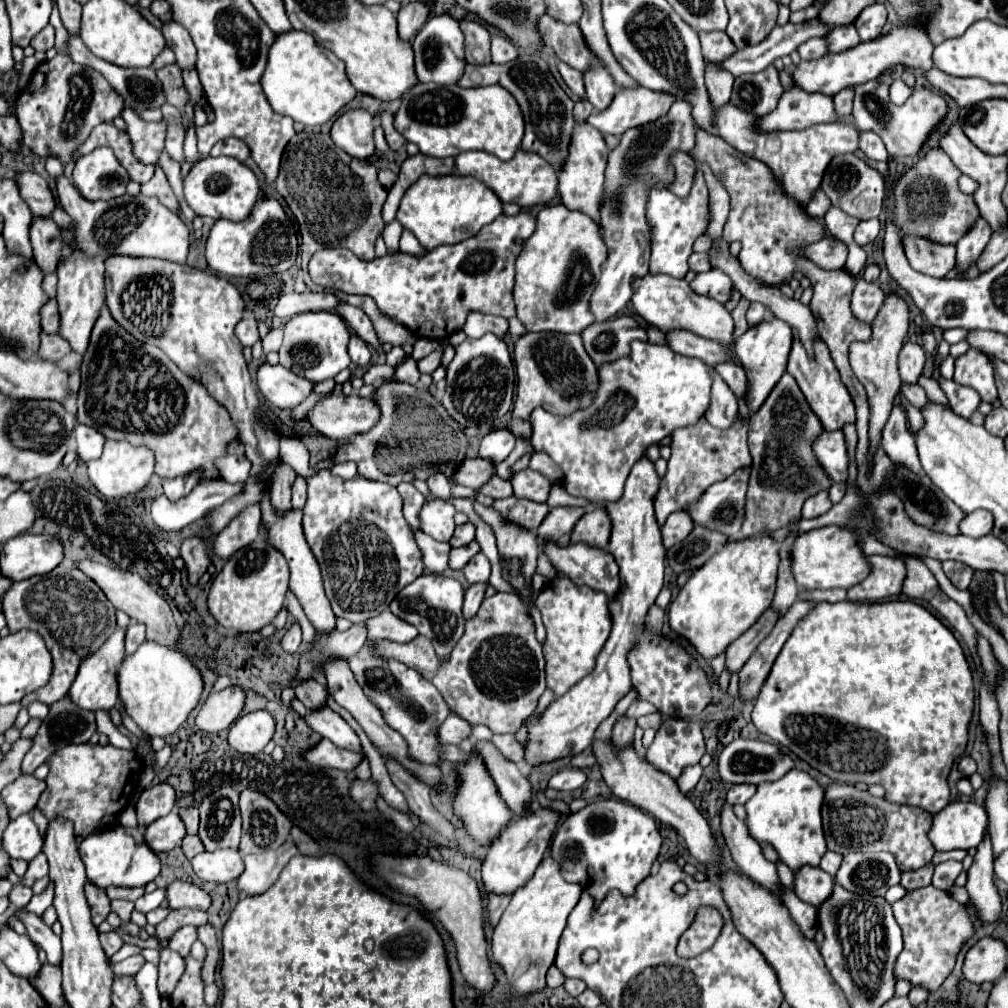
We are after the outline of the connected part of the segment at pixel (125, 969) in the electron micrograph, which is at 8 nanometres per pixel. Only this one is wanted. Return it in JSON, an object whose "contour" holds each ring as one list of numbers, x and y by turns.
{"contour":[[130,956,130,958,114,964,112,970,114,970,116,976,132,976,132,974,136,974,140,970,142,964,144,964,144,958,142,956]]}

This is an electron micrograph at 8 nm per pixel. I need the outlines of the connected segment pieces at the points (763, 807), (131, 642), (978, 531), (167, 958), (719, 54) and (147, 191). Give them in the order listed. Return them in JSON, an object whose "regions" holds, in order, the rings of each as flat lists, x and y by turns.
{"regions":[[[794,768,782,776,782,780,758,784,756,794,746,802,746,826,750,836,758,842,772,844,780,862,784,862,792,872,798,872,802,866,818,866,826,852,820,820,822,790,824,788,810,774]],[[130,624,126,630,126,654,136,652,136,648,144,642,144,626,142,624]],[[976,510,976,512,966,514,960,524,960,532,970,538,988,536,992,532,992,528,994,528,994,518,986,510]],[[164,948,160,952,160,962,158,962,158,976,166,976,166,980,158,980,158,992,162,992,162,996,170,996,174,986,182,977,184,970,184,958,176,952,172,952,170,948]],[[702,32,700,44,702,44,704,58,710,62,720,62,726,56,734,54,736,50,732,40,726,36,726,32]],[[156,166,154,178,152,178,150,182,142,184,142,194,144,194,144,196,156,196,156,198,158,198,166,208,170,208,174,214,180,212,180,204,178,204,174,192,172,192,172,188,170,188,170,184,168,184,168,180,166,180,166,174,164,174,164,170,162,170,160,166]]]}

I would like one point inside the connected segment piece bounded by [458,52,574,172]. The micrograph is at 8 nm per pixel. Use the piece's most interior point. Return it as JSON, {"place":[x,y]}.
{"place":[547,110]}

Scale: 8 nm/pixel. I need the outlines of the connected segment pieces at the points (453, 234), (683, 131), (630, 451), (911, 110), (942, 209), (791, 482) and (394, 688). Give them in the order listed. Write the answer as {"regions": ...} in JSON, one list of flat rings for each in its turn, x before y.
{"regions":[[[420,176,404,194,396,220,408,228,426,250,442,244,458,244,474,236,482,226,490,224,502,214,502,202,472,176]],[[676,100,666,116,662,116,654,124,644,124,642,128,626,130,618,146,610,150,608,166,606,166,606,192,602,196,600,222,598,222,602,238,608,248,608,258,606,258,606,264,602,266,602,278,598,280,598,286,592,296,592,312,596,316,596,322,604,322,612,318,614,314,618,314,632,298,632,288,630,288,632,278,648,274,652,232,650,232,650,224,646,218,646,200,652,188,670,188,670,184,674,184,674,168,670,168,670,156,674,156,674,152,690,154,696,144,696,132,698,132,698,126,694,124,690,104,686,104,686,100]],[[634,342,630,356,598,366,598,390,590,406,574,410,568,416,558,416,536,408,530,414,532,448,546,452,564,472,562,486,570,496,586,498,590,504,608,504,622,496,624,482,632,466,644,456,646,448,670,436,676,428,694,424,710,402,708,366,698,358,688,358,670,352,670,348,652,342]],[[870,80,866,84,854,86,854,102,852,102,852,116,862,132,876,132,884,144,888,154,892,156,914,156,918,154,920,146,932,132,932,128,946,116,948,106,946,100,932,92,932,90,916,90,902,106,894,106,888,100,888,84]],[[936,146,894,182,894,220,898,220,898,228,902,228,902,240,904,236,926,236,926,240,934,240,936,244,956,244,972,228,980,212,974,198,958,188,960,176,962,172,958,172,946,152]],[[784,374,780,378,780,382,774,386,770,396,762,404,762,408,750,416,748,428,750,428,748,446,750,446,750,454,752,454,752,466,750,466,750,486,748,486,748,494,746,494,746,520,742,524,742,534,754,536,764,530,768,530,768,532,778,530,778,528,790,524,792,520,796,520,800,516,804,500,818,494,822,488,828,490,832,486,832,480,830,480,830,476,826,476,826,472,822,472,822,464,818,464,818,460,814,460,814,450,812,450,814,440,824,432,824,428,822,428,820,420,814,416,804,394,800,392,796,380,790,374]],[[360,652,352,656,348,664,364,694,382,712,386,724,400,732,408,742,410,760,416,760,418,764,434,764,438,760,436,730,450,714,450,708,446,706,446,702,442,702,442,694,418,672,396,660,380,660,366,652]]]}

